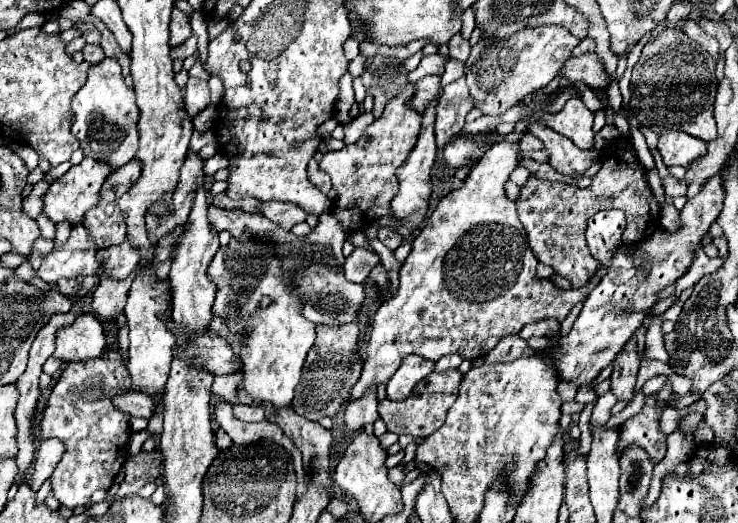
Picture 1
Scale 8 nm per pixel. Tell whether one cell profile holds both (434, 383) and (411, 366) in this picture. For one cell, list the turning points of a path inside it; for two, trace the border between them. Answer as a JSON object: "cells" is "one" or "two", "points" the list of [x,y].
{"cells":"two","points":[[387,398],[390,398],[392,401],[395,402],[410,399],[414,387],[420,381],[422,381],[424,377],[427,377],[430,373],[433,372]]}

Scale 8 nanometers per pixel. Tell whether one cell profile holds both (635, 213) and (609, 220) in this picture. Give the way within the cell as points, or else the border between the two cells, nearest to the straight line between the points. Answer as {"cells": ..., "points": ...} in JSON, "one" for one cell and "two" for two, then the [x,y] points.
{"cells":"two","points":[[592,256],[592,254],[589,254],[585,232],[590,217],[598,213],[598,211],[619,209],[625,213],[627,225],[622,239],[626,243]]}

